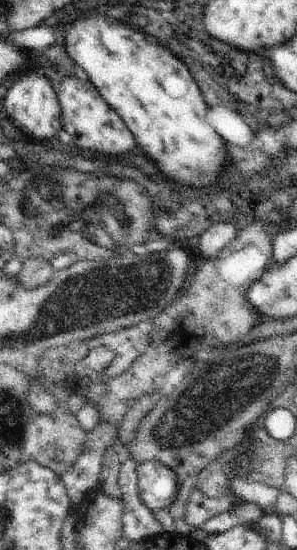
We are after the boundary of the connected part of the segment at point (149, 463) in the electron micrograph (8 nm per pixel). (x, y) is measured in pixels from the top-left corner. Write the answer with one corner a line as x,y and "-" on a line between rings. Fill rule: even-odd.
147,460
137,466
138,492
143,503
154,513
164,507
170,508
178,500
180,481
177,474
161,460

